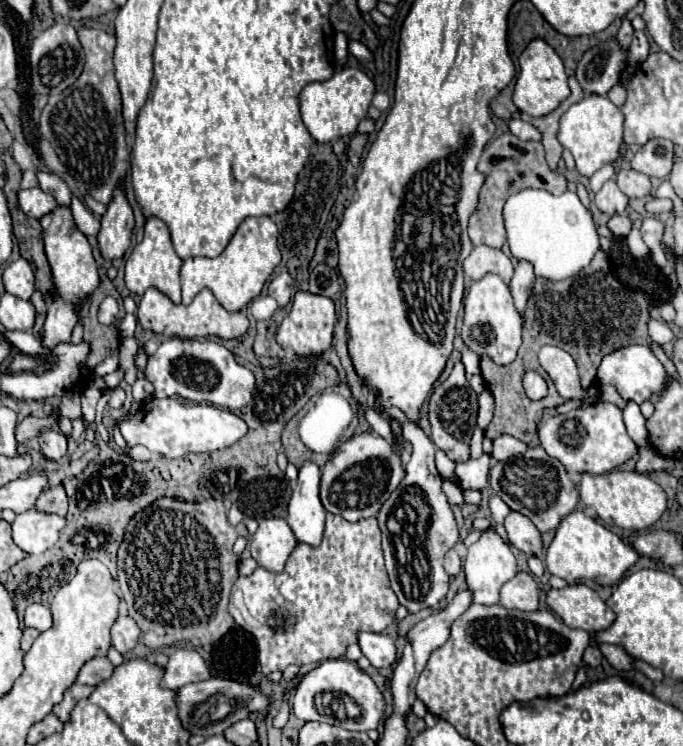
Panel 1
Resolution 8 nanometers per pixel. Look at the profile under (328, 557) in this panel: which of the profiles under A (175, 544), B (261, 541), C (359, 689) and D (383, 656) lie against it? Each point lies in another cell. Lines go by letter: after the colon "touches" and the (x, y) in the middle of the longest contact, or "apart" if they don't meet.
A: touches (229, 601)
B: touches (284, 566)
C: touches (330, 658)
D: touches (366, 631)

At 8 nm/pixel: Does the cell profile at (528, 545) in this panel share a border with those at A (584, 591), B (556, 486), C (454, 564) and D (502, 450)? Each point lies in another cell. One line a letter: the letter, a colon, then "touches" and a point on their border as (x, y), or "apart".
A: apart
B: touches (528, 519)
C: apart
D: apart

